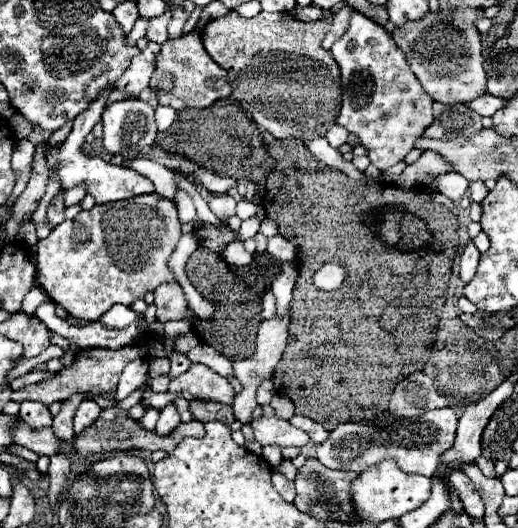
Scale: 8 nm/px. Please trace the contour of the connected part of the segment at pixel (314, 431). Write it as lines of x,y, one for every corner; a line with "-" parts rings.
294,416
290,422
292,422
296,428
304,430
314,444
322,444
322,442
328,438
328,432
326,432
318,422
314,422
314,420
306,418
306,416

